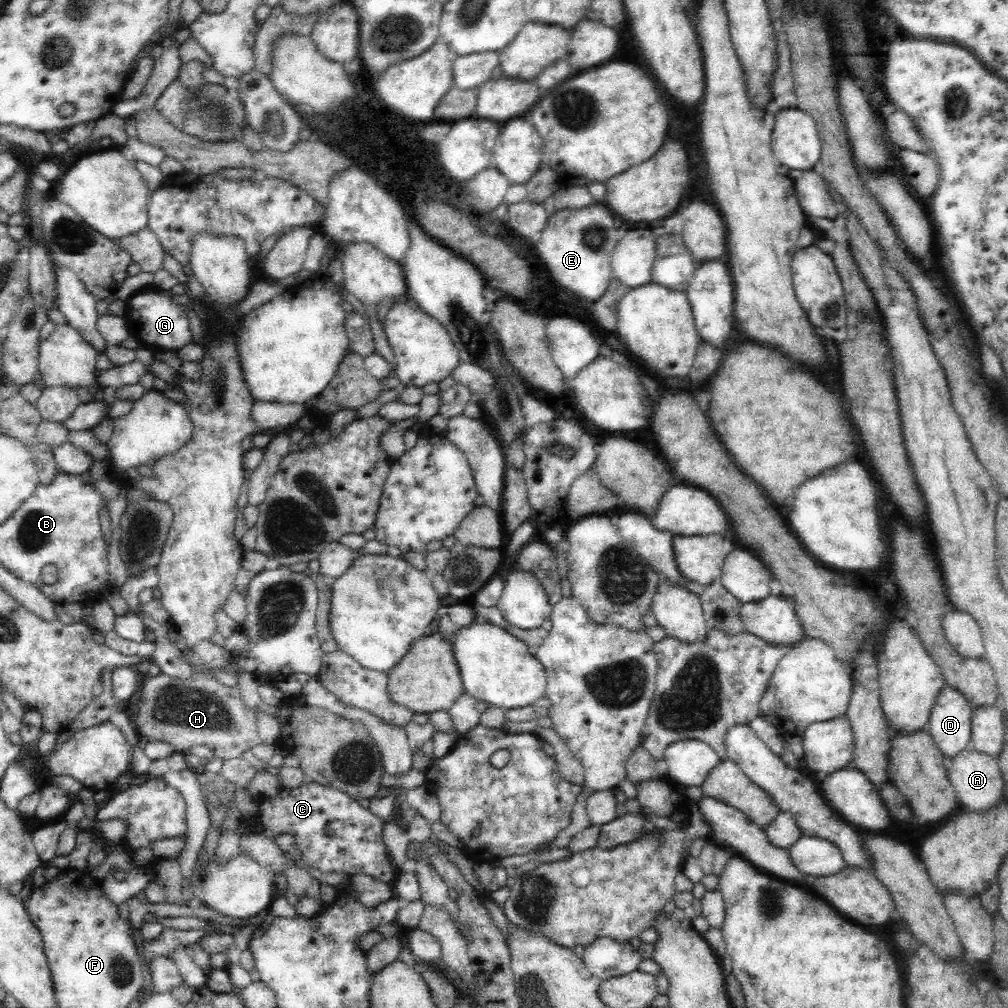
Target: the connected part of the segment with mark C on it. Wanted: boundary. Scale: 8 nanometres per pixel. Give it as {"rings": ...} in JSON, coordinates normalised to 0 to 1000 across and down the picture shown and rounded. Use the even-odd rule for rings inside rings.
{"rings":[[[305,776],[296,782],[281,781],[274,790],[254,793],[258,796],[257,805],[250,811],[239,812],[236,820],[239,828],[255,826],[272,833],[274,827],[290,827],[301,853],[310,861],[319,865],[341,863],[346,869],[361,866],[383,876],[393,871],[392,857],[379,834],[379,818],[382,815],[367,802],[359,802],[356,795],[342,786]],[[323,821],[329,821],[330,830],[321,827]]]}

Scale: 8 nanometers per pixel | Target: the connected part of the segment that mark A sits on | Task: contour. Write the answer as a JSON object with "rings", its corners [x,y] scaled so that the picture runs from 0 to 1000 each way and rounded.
{"rings":[[[961,741],[948,750],[939,751],[938,754],[938,770],[949,788],[949,794],[958,804],[970,805],[980,804],[988,800],[994,793],[996,777],[994,765],[990,761],[990,755],[981,748],[970,746]]]}

